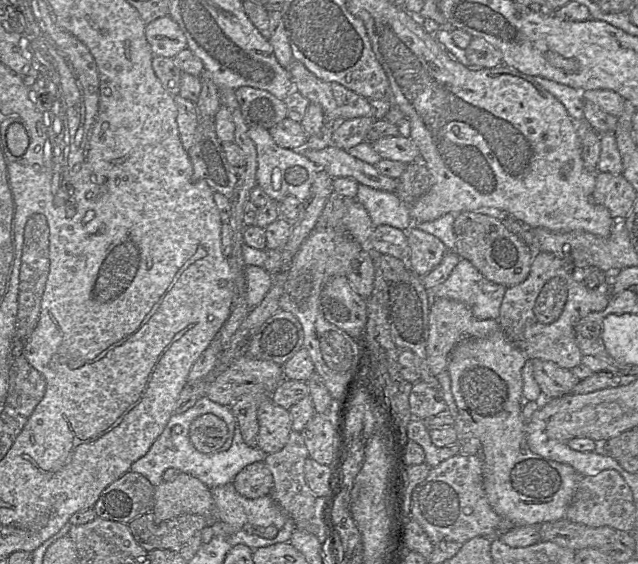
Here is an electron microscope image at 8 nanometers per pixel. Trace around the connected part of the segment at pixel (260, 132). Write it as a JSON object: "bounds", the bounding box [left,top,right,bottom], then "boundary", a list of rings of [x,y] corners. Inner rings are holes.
{"bounds":[248,127,319,203],"boundary":[[[251,127],[248,136],[254,142],[257,151],[257,185],[278,203],[288,195],[293,195],[301,201],[306,199],[319,168],[301,150],[278,146],[267,129]]]}

